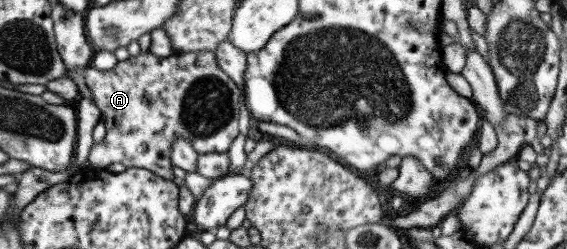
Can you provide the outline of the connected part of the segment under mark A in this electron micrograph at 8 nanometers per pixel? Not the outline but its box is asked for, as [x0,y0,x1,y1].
[84,51,241,180]

